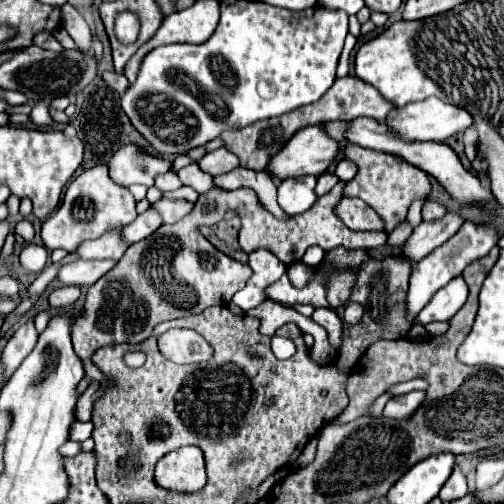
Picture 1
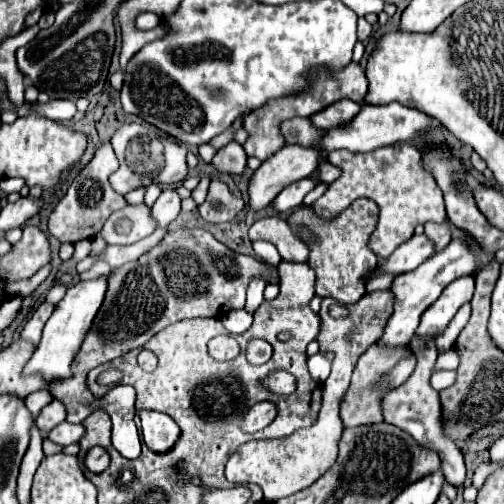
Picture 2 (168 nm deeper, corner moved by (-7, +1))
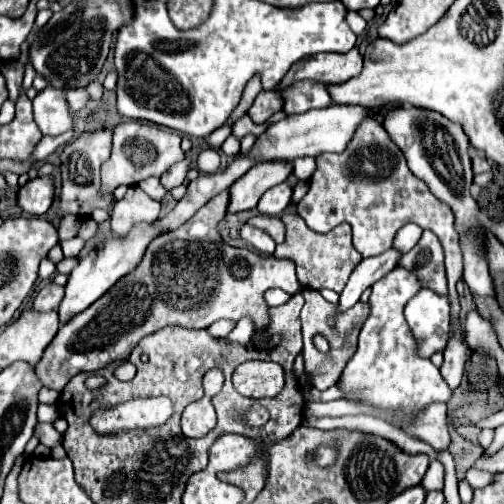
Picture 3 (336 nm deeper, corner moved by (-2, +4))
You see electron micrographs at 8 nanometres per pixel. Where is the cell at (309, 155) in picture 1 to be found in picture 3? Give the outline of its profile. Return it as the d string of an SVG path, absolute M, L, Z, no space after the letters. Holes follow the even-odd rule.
M259 161L255 163L241 179L237 179L231 185L231 201L229 201L229 213L239 213L247 209L255 209L261 195L287 181L291 175L291 163L289 161Z

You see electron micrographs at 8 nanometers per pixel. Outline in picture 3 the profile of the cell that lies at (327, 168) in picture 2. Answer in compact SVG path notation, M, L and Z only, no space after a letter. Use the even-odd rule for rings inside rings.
M299 157L299 159L293 159L291 165L293 165L293 175L301 181L309 181L317 169L315 157Z

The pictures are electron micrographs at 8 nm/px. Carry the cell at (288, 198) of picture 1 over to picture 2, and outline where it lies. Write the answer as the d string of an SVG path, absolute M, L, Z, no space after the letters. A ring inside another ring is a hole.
M304 178L304 180L298 180L298 182L286 186L286 188L272 200L274 210L278 210L278 212L288 212L288 210L294 210L294 208L302 206L304 196L306 196L314 186L316 186L316 182L310 180L310 178Z

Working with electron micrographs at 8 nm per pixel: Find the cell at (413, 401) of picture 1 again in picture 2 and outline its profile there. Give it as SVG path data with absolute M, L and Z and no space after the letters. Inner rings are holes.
M412 338L410 346L416 350L418 366L414 369L414 374L400 388L390 390L382 398L382 416L384 416L384 422L388 422L392 426L398 426L400 430L408 432L420 446L438 452L440 462L442 462L440 470L442 470L446 482L450 482L454 486L462 486L464 476L466 476L464 458L462 458L460 448L444 434L440 398L438 398L438 392L430 386L430 376L432 376L432 370L434 370L434 365L438 358L436 346L434 346L434 342L426 342L426 340L420 340L420 338Z

